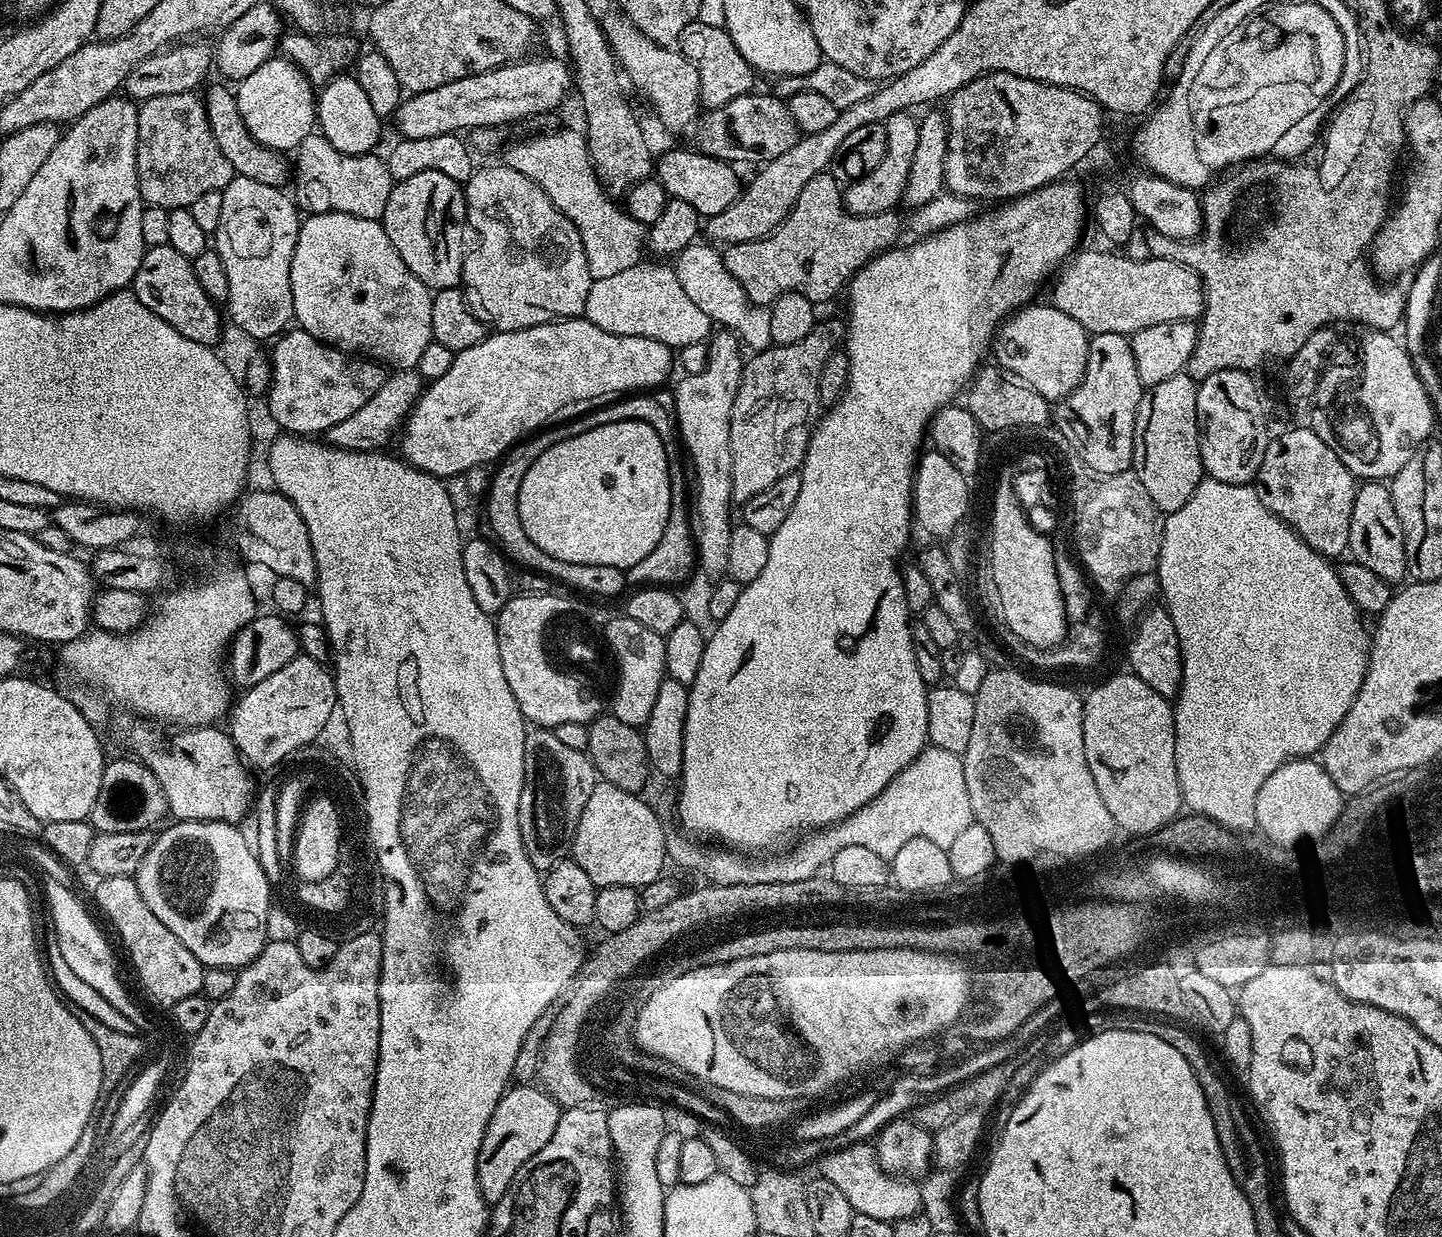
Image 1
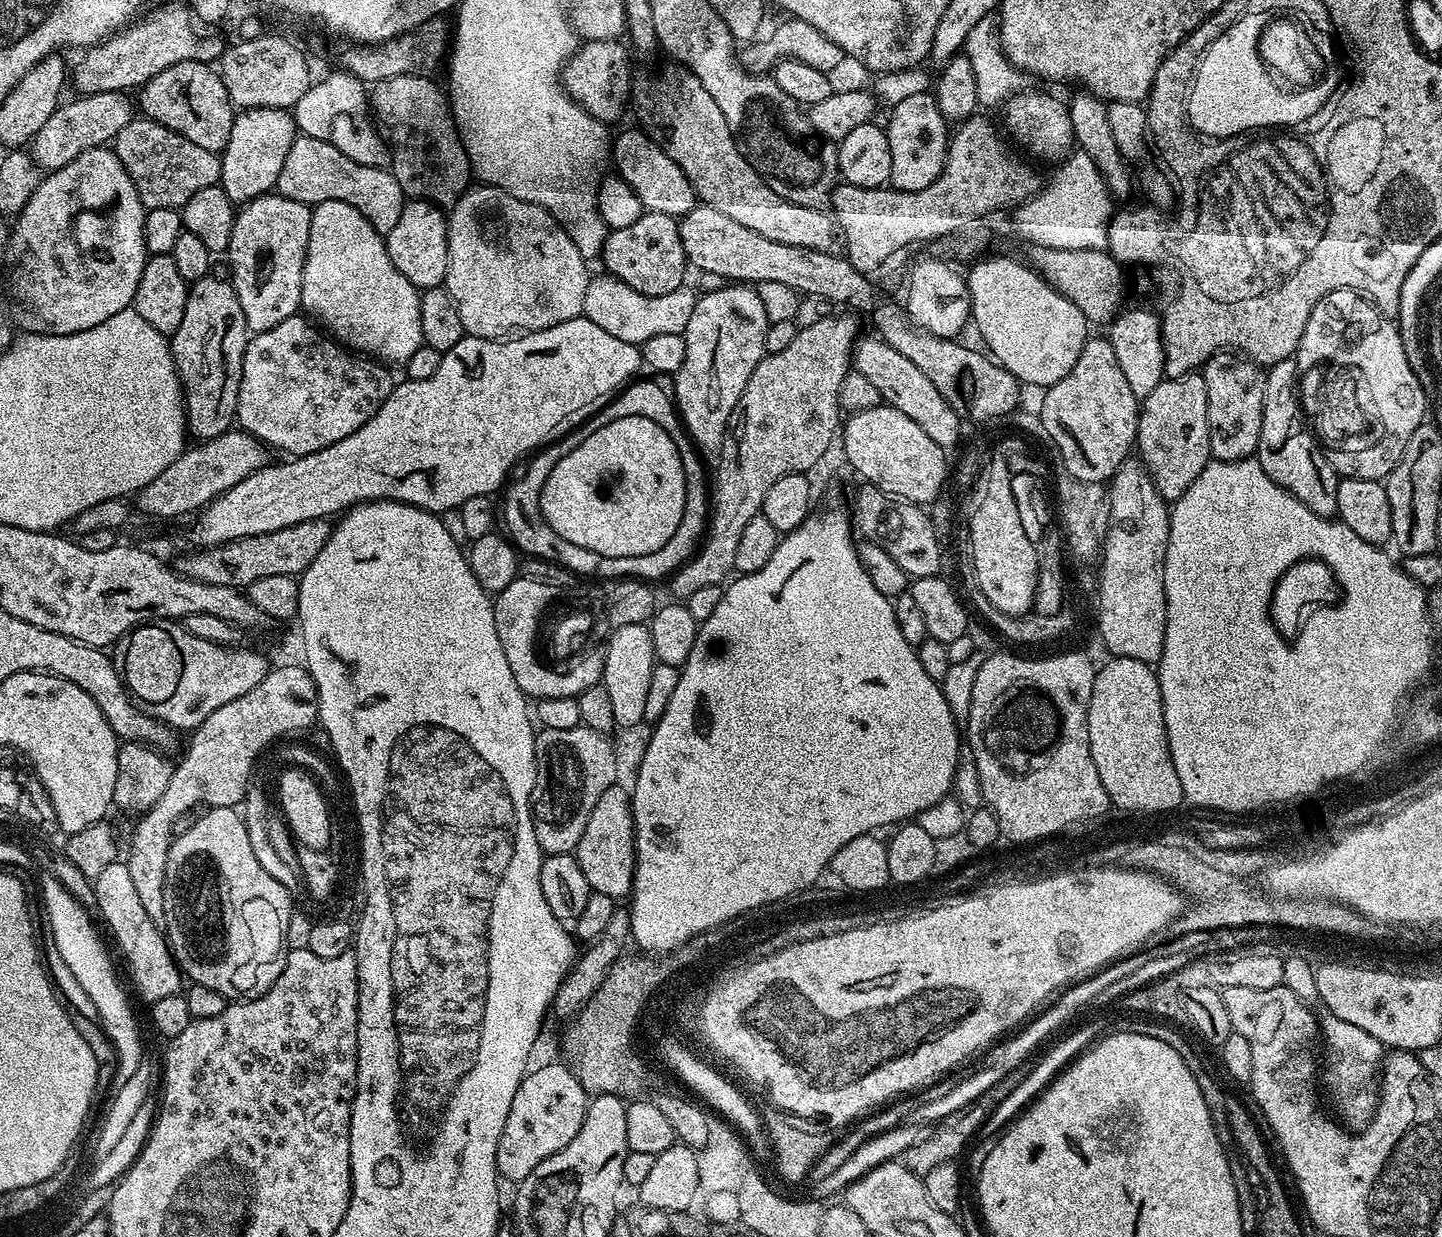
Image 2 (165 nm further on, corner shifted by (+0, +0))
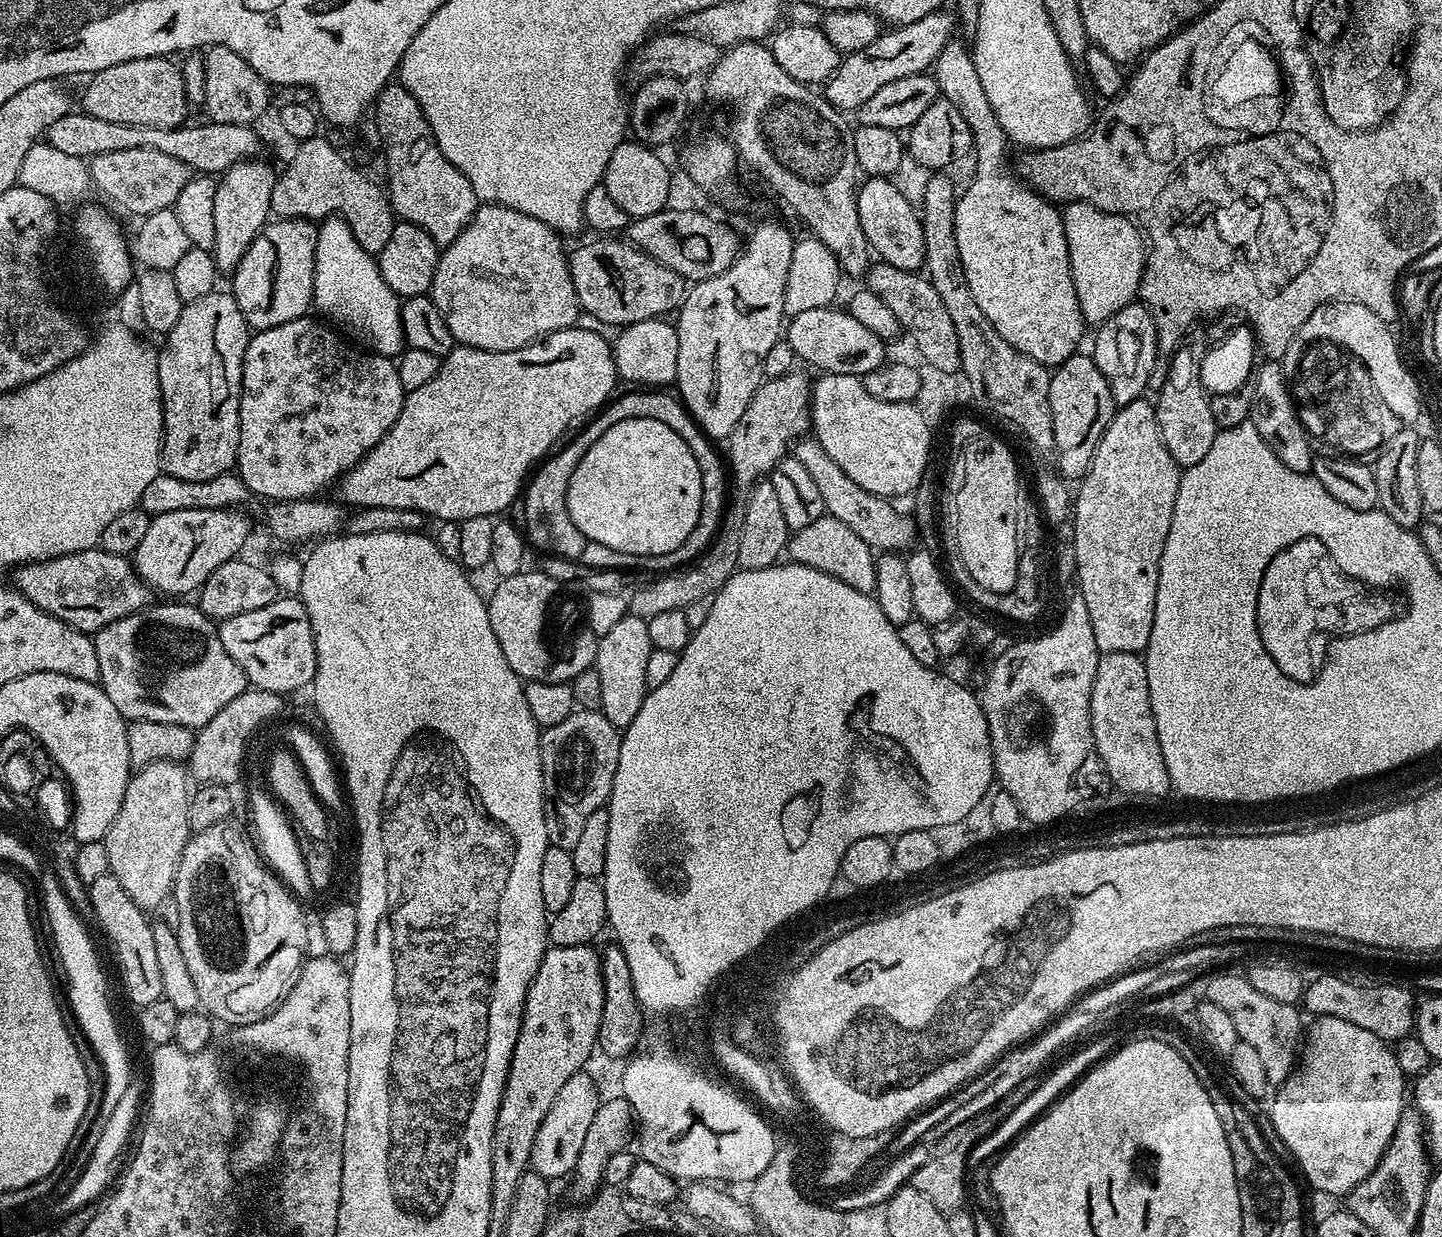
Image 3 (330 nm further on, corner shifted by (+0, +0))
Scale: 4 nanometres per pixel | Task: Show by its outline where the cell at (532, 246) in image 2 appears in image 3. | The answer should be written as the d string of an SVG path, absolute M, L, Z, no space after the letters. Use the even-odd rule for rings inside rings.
M481 203L470 218L468 225L440 252L440 260L436 263L434 278L432 279L432 287L430 289L432 301L434 306L438 306L442 318L446 320L446 326L450 328L453 341L465 348L477 348L487 352L509 352L531 344L533 340L539 340L542 336L549 336L551 332L573 327L577 323L582 309L576 297L574 282L570 278L570 270L568 269L569 253L566 248L564 252L563 246L560 245L560 240L561 237L553 228L546 226L546 222L538 222L538 218L530 218L530 214L522 214L518 210L510 210L501 204Z

